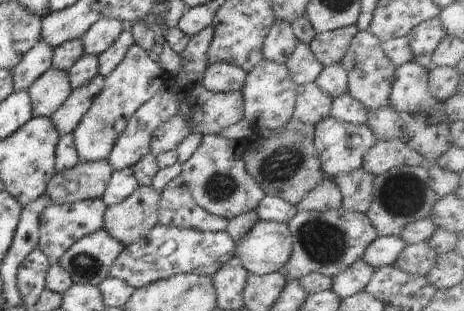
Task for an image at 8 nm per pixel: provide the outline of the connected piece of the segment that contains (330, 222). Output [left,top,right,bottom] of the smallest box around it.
[278,207,379,279]

